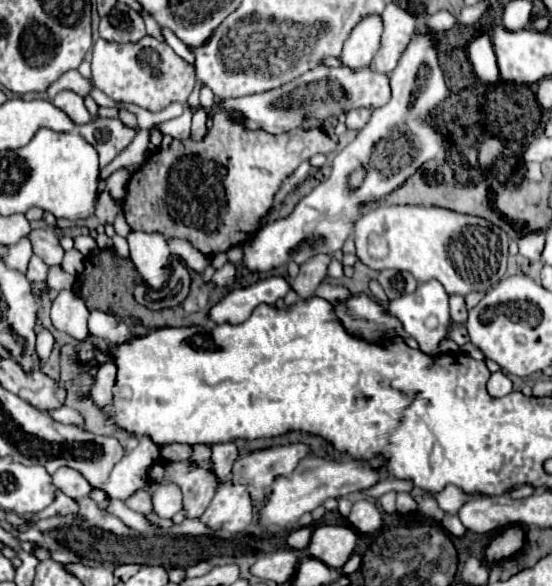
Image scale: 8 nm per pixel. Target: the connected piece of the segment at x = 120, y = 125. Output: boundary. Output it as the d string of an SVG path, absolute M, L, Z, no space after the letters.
M95 118L89 124L83 124L79 132L97 148L99 162L103 166L113 162L115 156L121 154L137 136L137 130L127 126L121 118Z

